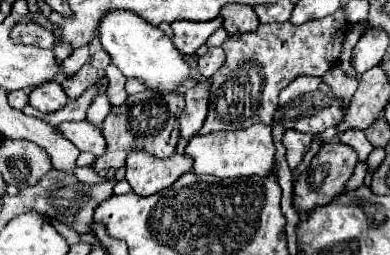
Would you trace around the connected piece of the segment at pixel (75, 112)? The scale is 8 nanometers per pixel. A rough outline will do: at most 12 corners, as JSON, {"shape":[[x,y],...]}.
{"shape":[[97,85],[89,87],[79,99],[67,103],[55,113],[39,113],[27,105],[27,115],[41,117],[57,127],[63,121],[85,119]]}

